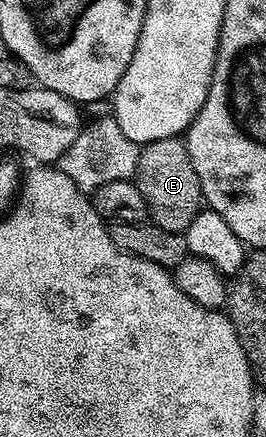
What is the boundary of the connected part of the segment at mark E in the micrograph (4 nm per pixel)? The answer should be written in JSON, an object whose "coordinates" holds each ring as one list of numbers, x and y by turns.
{"coordinates":[[177,136,160,138,151,144,141,145,134,180,140,194,144,194,149,219,164,230,185,233,192,218,203,211,200,178,196,178,196,170,192,170,185,143]]}

